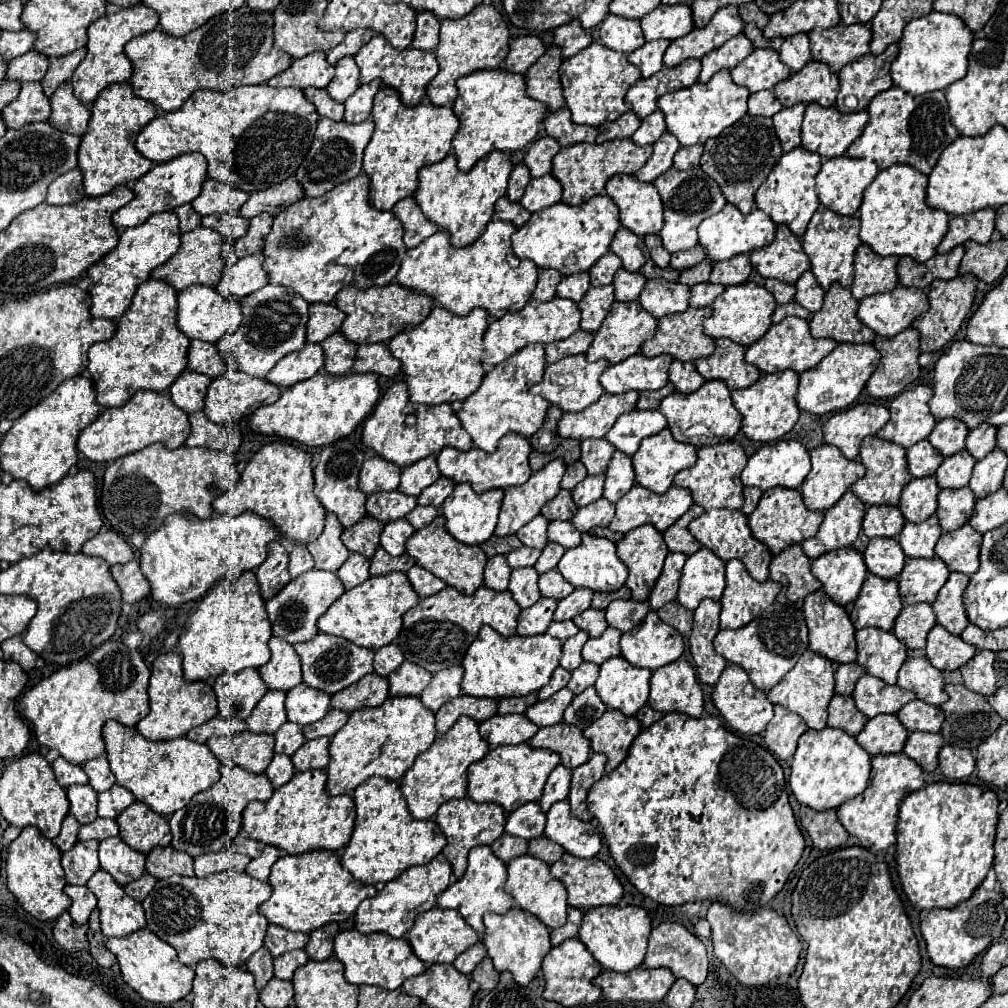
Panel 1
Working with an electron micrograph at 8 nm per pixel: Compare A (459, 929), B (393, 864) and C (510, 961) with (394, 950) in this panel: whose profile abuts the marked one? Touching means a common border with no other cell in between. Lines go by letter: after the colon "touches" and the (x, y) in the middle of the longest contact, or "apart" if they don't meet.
A: touches (414, 952)
B: apart
C: apart

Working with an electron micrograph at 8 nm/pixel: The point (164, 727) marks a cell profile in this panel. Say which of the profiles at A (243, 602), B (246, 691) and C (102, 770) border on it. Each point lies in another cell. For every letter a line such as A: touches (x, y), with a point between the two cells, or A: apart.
A: touches (182, 671)
B: touches (216, 697)
C: apart

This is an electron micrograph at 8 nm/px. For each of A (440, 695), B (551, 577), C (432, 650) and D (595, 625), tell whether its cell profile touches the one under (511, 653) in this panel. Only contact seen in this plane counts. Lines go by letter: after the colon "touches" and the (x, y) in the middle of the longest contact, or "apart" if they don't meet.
A: touches (461, 679)
B: apart
C: touches (478, 634)
D: apart

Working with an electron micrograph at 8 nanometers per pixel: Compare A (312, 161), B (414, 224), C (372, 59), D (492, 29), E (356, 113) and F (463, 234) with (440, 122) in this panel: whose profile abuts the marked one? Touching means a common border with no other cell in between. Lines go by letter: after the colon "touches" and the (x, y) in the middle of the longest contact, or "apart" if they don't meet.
A: touches (367, 143)
B: touches (401, 199)
C: touches (400, 97)
D: touches (437, 105)
E: touches (372, 102)
F: touches (423, 167)

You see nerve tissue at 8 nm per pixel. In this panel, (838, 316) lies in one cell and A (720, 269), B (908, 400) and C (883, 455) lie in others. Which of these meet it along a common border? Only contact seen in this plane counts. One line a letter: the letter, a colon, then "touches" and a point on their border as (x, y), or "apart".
A: apart
B: apart
C: apart

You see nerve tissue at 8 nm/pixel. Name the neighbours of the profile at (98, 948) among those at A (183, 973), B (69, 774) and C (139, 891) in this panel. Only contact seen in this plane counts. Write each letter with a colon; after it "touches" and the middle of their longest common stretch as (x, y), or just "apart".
A: touches (110, 951)
B: apart
C: apart

